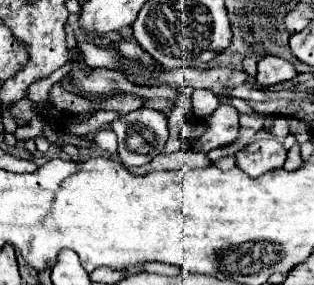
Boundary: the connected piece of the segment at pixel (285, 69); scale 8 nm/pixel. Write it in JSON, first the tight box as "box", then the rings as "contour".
{"box":[256,55,298,85],"contour":[[[266,55],[258,61],[258,75],[256,75],[256,81],[260,85],[276,85],[276,83],[284,83],[284,81],[290,81],[298,75],[298,71],[294,69],[292,63],[288,63],[286,59],[282,57],[276,57],[276,55]]]}

